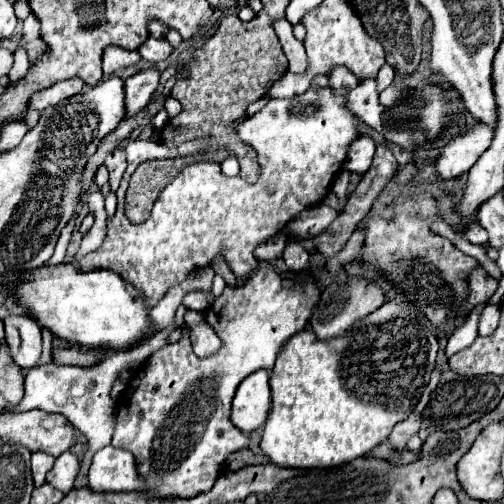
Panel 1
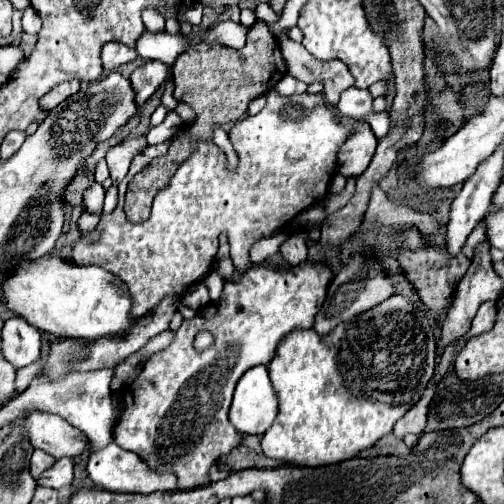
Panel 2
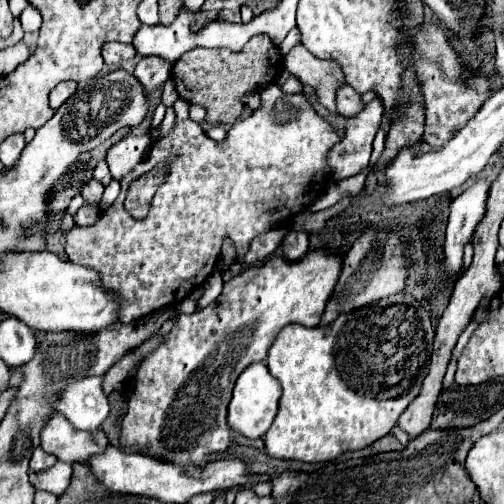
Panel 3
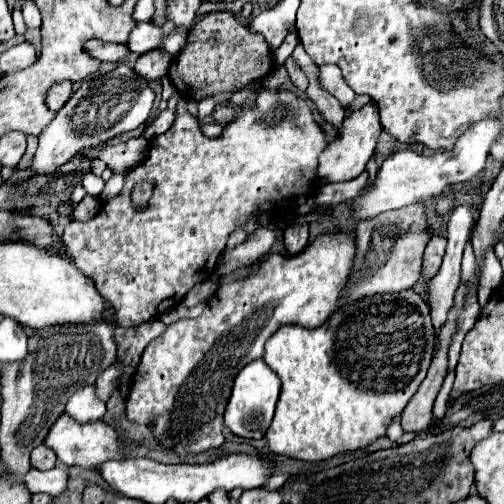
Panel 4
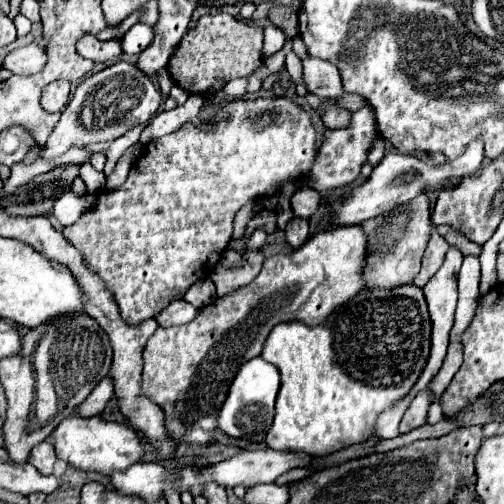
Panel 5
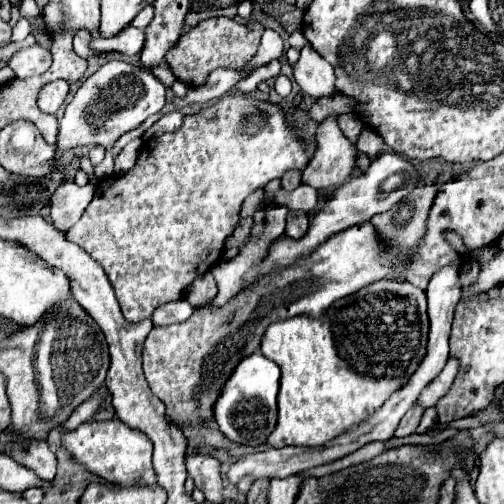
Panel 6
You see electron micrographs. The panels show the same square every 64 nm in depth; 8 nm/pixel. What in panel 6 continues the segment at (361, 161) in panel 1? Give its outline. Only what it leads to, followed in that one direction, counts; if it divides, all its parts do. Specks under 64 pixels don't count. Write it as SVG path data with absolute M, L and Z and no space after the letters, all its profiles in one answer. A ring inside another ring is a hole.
M330 114L328 118L324 118L316 130L316 152L310 158L308 166L302 172L302 182L320 190L320 188L336 188L340 184L344 184L344 180L348 180L354 170L356 170L356 146L342 136L342 131L338 126L338 114Z

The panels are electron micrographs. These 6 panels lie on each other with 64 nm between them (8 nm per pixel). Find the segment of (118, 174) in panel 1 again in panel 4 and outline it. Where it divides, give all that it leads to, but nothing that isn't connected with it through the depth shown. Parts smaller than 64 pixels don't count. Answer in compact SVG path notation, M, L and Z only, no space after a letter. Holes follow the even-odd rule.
M138 136L138 138L130 138L126 142L120 142L116 146L102 146L96 148L86 148L79 154L95 159L95 156L104 160L112 172L128 172L134 166L138 166L144 156L148 152L148 140Z

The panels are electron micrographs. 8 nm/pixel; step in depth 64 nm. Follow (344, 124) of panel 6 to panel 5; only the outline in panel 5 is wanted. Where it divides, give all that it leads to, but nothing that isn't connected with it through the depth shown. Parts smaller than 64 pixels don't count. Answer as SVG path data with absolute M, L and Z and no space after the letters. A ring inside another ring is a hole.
M306 96L308 104L312 108L322 108L324 110L324 116L322 116L322 122L328 126L328 128L348 128L350 126L350 118L352 114L348 110L342 110L338 108L332 100L320 100L318 96Z

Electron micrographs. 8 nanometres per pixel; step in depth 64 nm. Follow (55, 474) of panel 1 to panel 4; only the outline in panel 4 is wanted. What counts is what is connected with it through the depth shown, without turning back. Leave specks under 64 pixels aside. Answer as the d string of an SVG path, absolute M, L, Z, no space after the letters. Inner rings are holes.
M30 468L28 474L22 478L22 482L24 482L24 486L28 488L30 494L44 492L44 494L50 494L50 496L58 496L66 488L68 472L58 470L58 468L52 468L48 472L40 472L36 468Z

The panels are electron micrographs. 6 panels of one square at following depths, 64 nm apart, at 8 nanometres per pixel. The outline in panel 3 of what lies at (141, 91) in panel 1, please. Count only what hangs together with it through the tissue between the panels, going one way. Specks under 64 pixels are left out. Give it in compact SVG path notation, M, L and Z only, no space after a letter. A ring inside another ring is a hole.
M146 56L136 64L134 76L140 80L140 84L144 84L144 90L150 92L170 78L170 68L172 68L172 62L164 58Z

